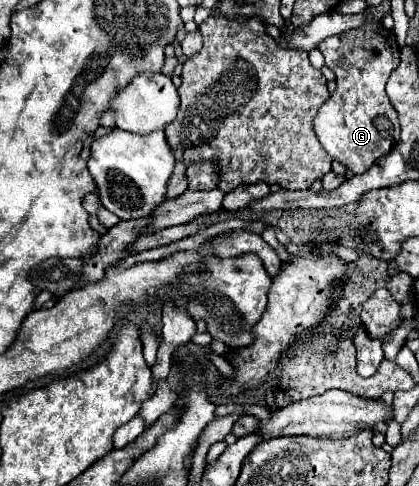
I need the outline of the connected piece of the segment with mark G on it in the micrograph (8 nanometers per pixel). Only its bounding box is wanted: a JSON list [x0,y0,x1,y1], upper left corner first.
[315,22,399,174]

